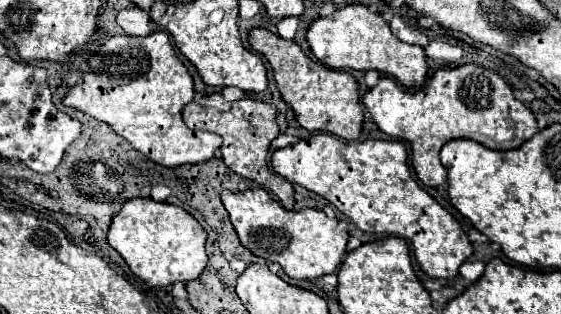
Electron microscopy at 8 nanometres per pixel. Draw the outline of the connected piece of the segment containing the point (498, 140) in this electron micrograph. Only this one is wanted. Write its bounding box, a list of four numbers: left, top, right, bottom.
[362,63,538,187]

